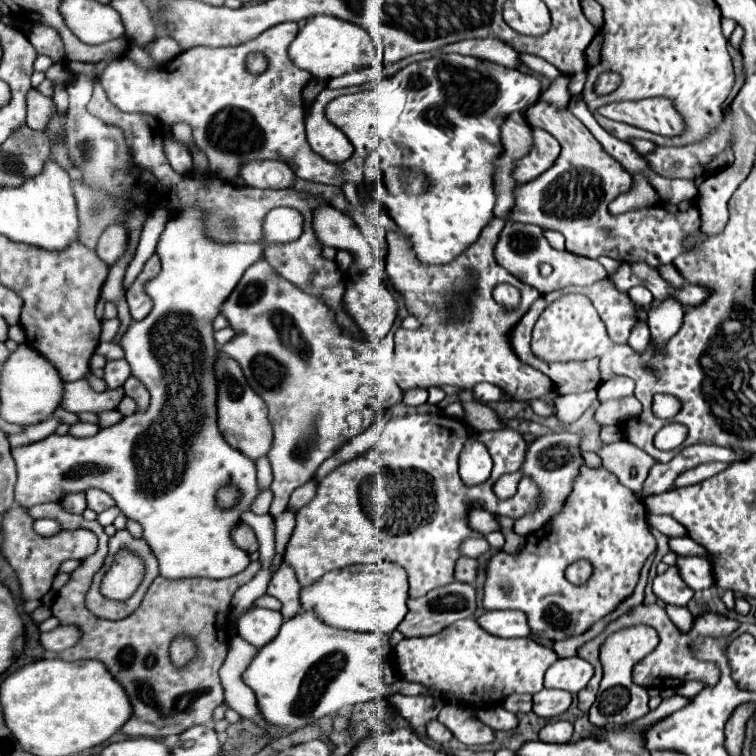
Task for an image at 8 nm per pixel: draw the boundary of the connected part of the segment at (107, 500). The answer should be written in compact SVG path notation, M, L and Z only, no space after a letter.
M90 488L86 490L86 500L88 500L88 508L92 508L94 512L104 512L108 510L110 506L114 506L114 500L110 494L102 492L102 490L96 490L96 488Z

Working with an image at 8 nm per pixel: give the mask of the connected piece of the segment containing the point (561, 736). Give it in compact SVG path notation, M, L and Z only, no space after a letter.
M566 720L548 722L548 724L540 730L538 738L540 738L542 742L566 744L566 742L570 742L570 738L572 738L572 724L570 724L570 722L566 722Z

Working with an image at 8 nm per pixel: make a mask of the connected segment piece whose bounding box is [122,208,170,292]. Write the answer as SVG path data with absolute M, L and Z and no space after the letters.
M154 208L148 214L148 220L144 222L144 228L142 228L142 234L140 234L140 242L138 242L138 248L136 248L136 256L132 258L132 262L130 262L130 266L128 266L128 270L124 274L124 282L122 282L124 292L136 280L136 276L142 270L144 262L156 252L156 244L160 240L160 234L164 232L164 226L168 224L168 220L170 220L170 212L164 210L164 208Z

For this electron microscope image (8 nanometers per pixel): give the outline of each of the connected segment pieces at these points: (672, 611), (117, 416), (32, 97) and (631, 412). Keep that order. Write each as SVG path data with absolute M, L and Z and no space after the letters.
M666 606L666 612L670 616L670 620L680 628L680 630L690 630L692 628L692 614L684 608L684 606Z
M112 410L112 412L102 412L102 414L98 414L98 418L100 418L100 428L108 428L108 426L120 422L120 420L122 420L122 414L120 414L118 410Z
M30 88L26 94L28 104L28 118L26 124L32 130L46 130L46 126L54 115L59 115L50 97L42 95L36 88Z
M634 396L616 400L616 402L602 402L594 412L594 420L598 422L598 426L622 424L628 418L640 416L640 410L642 410L642 406L640 406L640 402L636 402Z

